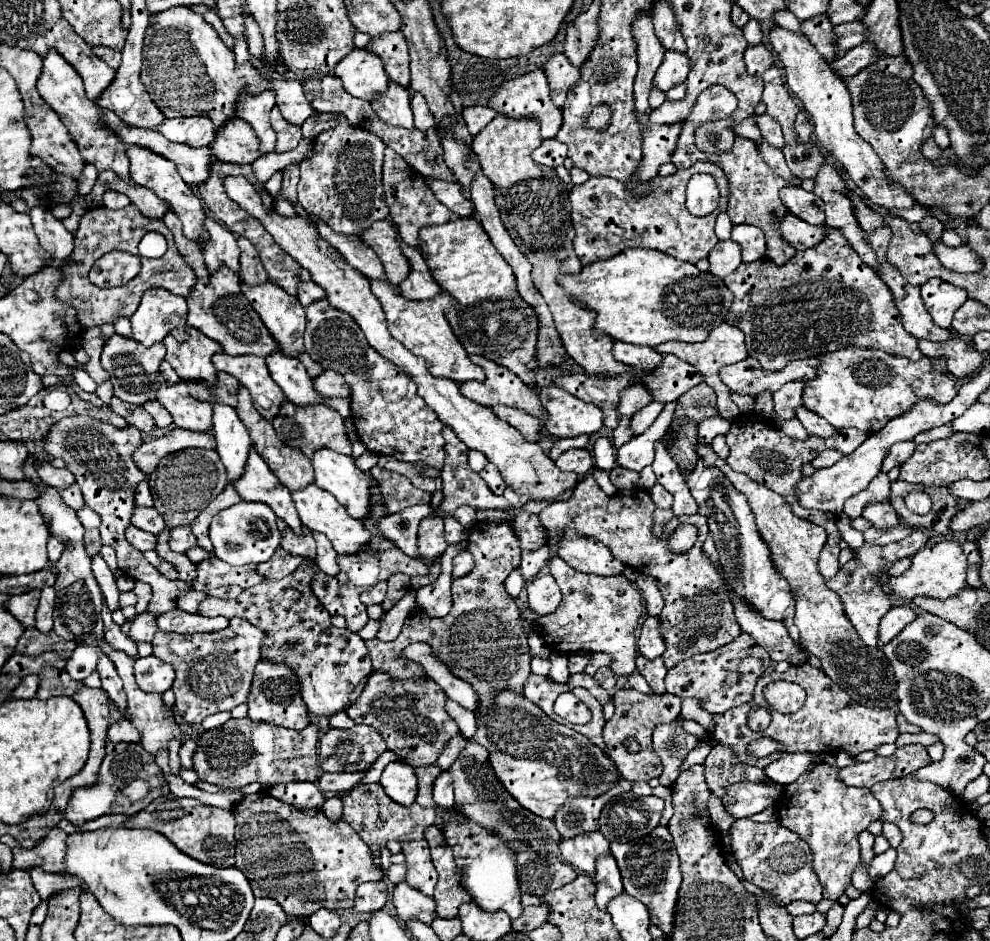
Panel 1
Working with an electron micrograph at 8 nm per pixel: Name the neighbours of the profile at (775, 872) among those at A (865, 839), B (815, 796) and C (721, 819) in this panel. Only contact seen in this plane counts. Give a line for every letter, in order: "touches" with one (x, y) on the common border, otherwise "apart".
A: apart
B: touches (810, 851)
C: touches (730, 826)

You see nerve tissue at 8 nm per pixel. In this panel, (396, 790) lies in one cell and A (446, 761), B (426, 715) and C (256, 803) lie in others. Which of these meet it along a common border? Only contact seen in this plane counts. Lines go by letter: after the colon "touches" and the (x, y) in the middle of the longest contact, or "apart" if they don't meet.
A: apart
B: touches (404, 763)
C: apart

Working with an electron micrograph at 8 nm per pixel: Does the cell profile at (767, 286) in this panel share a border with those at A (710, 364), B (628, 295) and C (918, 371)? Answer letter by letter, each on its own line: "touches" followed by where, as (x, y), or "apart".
A: touches (741, 332)
B: touches (732, 298)
C: touches (872, 348)

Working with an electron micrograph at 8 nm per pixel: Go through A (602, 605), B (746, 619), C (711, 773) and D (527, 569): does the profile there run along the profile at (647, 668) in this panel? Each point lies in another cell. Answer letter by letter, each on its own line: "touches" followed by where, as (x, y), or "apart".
A: touches (635, 662)
B: apart
C: apart
D: apart

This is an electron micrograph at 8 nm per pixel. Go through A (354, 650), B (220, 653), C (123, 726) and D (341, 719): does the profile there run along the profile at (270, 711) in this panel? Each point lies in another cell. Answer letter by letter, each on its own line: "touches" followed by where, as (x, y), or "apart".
A: touches (297, 679)
B: touches (252, 679)
C: apart
D: apart

